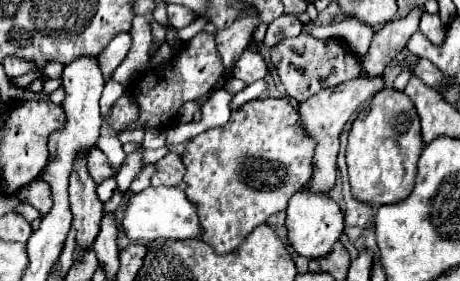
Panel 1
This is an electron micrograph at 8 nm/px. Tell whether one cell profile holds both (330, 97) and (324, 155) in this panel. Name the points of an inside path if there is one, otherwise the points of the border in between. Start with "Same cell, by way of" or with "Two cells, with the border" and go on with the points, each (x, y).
Same cell, by way of (315, 126)

